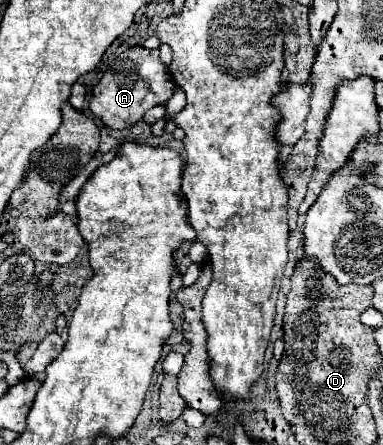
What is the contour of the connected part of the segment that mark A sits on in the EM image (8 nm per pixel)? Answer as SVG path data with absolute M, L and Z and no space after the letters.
M134 46L122 52L106 70L102 80L94 86L90 98L90 110L106 126L114 130L122 130L126 126L140 122L148 108L166 104L174 92L176 92L176 84L170 78L168 66L162 64L160 60L160 50L146 50L142 46Z

